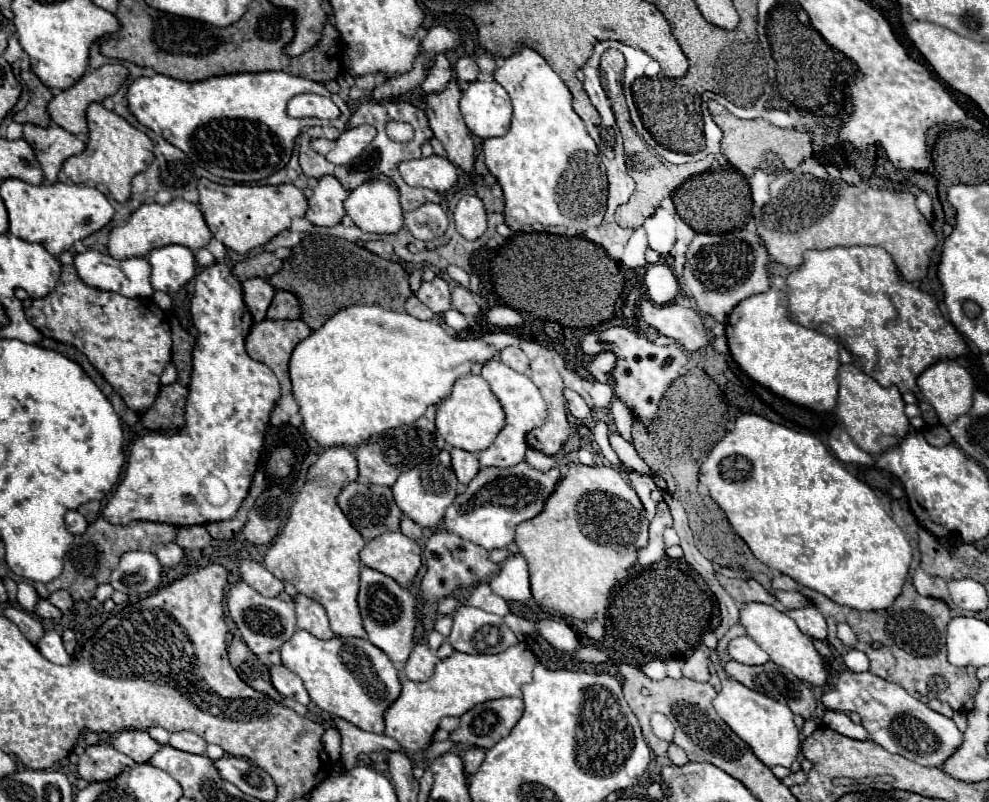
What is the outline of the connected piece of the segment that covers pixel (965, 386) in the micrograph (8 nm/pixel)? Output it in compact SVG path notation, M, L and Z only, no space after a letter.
M945 359L931 365L921 373L917 385L923 397L933 405L943 427L971 409L973 377L957 361Z

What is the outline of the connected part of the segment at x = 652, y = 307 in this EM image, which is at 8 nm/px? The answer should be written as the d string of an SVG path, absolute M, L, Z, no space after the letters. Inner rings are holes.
M651 299L639 303L639 315L645 323L655 327L661 335L675 339L687 351L699 351L711 345L717 353L729 353L725 335L709 335L695 309L681 305L657 305Z

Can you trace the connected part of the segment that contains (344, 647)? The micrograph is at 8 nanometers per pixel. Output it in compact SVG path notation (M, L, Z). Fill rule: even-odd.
M299 629L281 647L281 659L287 669L303 679L311 701L317 707L363 731L383 735L383 713L401 693L399 671L383 649L375 649L371 641L357 637L333 637L323 641Z

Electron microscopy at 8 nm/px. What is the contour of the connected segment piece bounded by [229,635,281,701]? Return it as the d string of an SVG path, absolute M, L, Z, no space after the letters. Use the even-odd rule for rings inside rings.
M233 635L233 641L229 643L229 661L249 687L273 697L275 701L281 701L279 691L271 685L269 665L265 665L255 653L251 653L251 649L247 649L239 635Z

